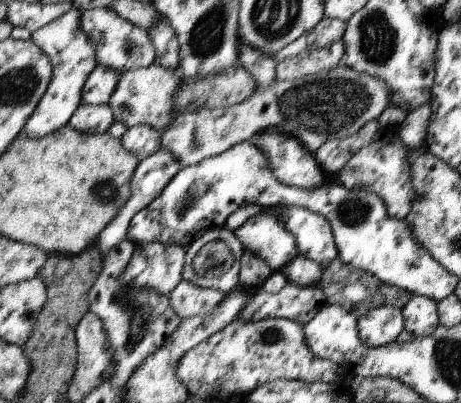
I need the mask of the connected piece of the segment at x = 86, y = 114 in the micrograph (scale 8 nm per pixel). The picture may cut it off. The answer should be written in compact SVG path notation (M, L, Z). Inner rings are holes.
M82 104L73 114L68 126L84 134L104 134L114 122L114 115L108 104Z

